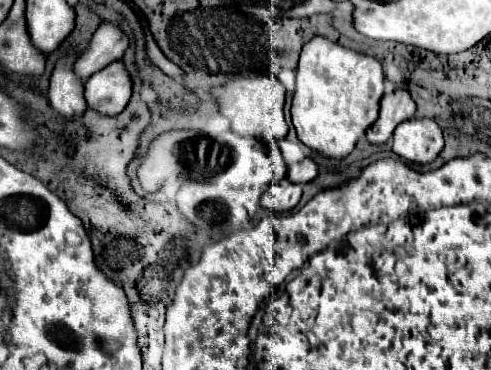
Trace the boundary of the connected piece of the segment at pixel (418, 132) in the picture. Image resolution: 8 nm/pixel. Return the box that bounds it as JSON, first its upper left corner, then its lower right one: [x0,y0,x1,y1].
[392,120,444,164]

